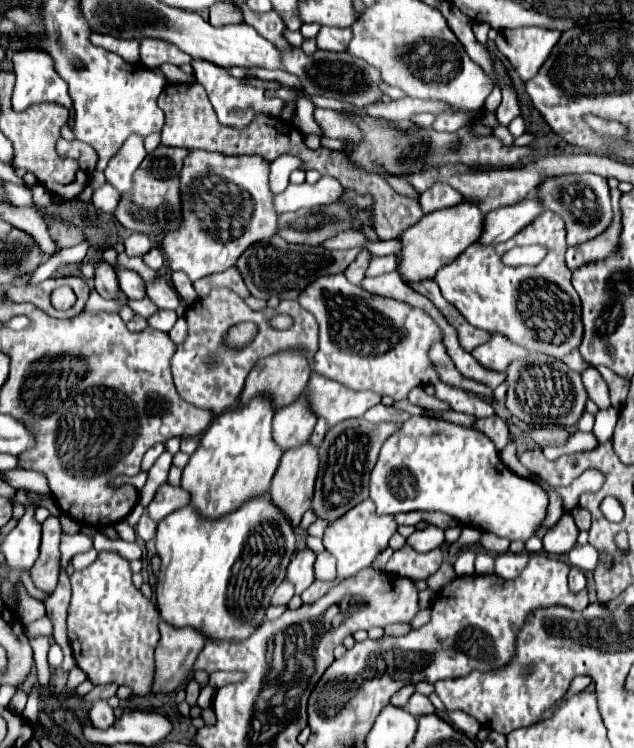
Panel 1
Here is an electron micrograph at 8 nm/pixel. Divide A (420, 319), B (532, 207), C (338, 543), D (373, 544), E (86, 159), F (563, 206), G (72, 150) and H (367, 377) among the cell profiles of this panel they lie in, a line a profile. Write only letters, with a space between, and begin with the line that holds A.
A H
B
C D
E G
F

